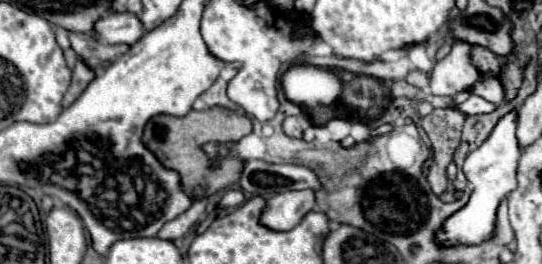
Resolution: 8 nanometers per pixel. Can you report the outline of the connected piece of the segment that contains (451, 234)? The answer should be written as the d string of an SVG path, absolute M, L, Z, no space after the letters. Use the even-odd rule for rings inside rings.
M512 109L496 123L490 137L466 157L462 169L472 185L472 195L464 209L460 209L450 219L446 219L446 225L442 225L442 233L438 233L440 243L474 245L474 243L482 243L484 239L492 235L498 203L512 189L516 189L516 169L518 169L518 159L522 155L522 147L518 143L516 129L518 129L518 113L516 109Z

